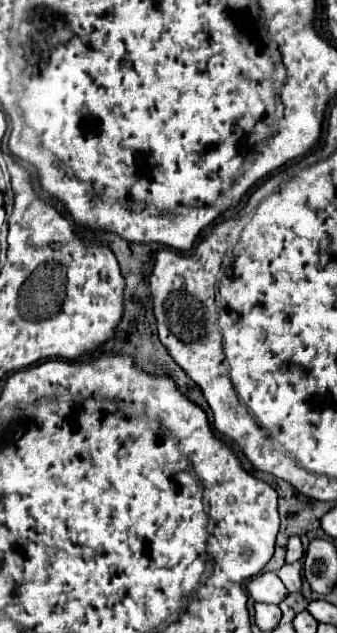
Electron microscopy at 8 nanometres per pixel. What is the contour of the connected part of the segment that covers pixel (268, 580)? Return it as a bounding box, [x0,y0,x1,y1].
[247,573,287,605]

